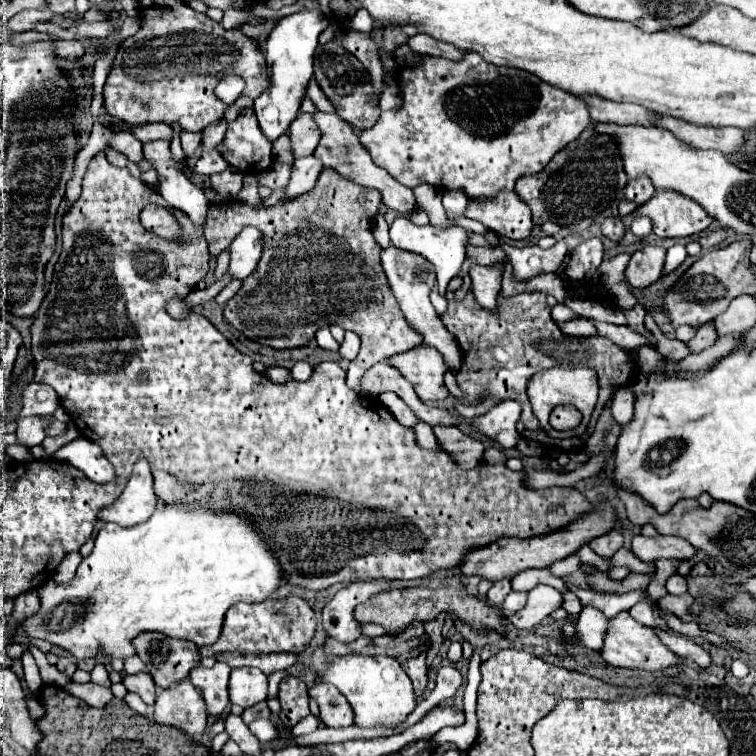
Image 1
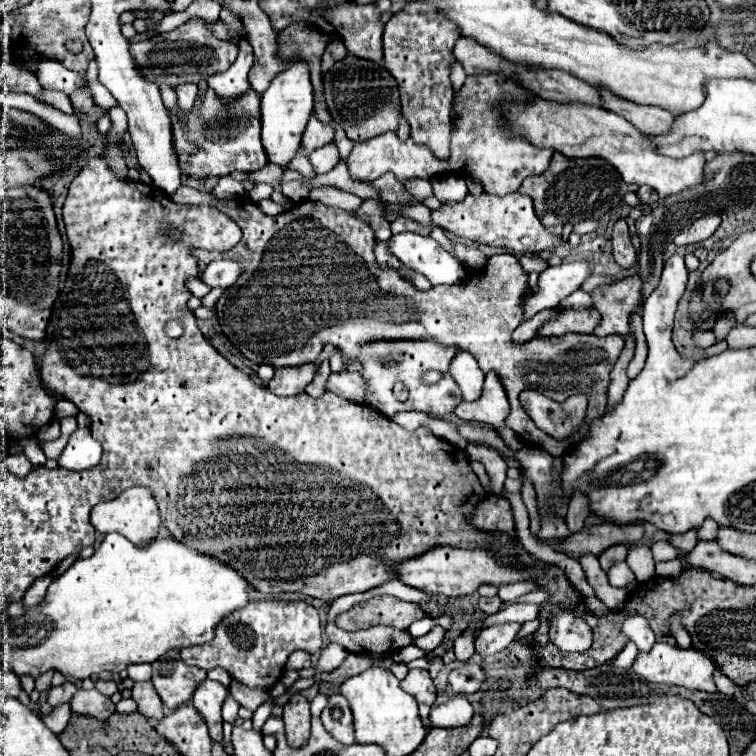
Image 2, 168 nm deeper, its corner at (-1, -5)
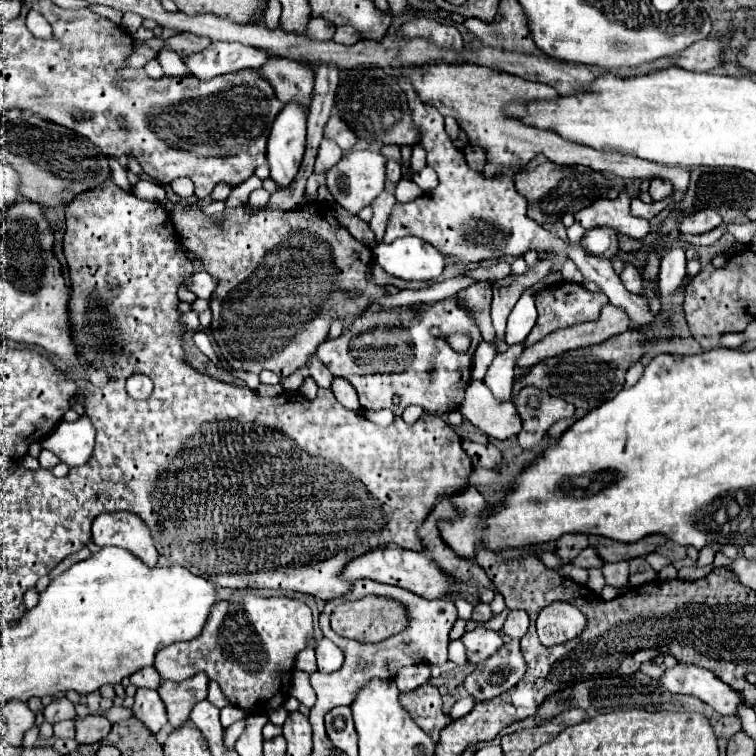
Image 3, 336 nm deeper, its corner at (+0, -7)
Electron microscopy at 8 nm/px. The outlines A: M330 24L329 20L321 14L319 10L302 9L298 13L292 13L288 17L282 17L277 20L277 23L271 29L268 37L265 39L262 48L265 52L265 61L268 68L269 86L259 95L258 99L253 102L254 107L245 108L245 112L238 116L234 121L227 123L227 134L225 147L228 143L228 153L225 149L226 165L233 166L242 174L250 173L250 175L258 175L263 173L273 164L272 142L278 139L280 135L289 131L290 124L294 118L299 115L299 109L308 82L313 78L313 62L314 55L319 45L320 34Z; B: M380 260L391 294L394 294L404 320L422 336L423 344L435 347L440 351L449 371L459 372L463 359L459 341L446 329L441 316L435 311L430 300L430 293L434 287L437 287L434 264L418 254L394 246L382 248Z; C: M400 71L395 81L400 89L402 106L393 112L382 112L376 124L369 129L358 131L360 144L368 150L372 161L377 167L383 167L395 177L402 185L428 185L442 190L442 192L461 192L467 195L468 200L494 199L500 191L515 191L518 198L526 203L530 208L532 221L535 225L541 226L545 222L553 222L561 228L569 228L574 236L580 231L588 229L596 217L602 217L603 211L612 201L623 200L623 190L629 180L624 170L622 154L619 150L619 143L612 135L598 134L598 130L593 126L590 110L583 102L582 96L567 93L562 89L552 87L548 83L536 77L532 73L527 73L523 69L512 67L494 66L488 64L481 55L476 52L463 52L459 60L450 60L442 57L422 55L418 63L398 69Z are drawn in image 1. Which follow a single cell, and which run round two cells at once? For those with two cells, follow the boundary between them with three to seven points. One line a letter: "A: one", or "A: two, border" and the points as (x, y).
A: two, border (253, 108), (253, 113), (261, 132), (271, 142)
B: one
C: two, border (591, 125), (573, 141), (564, 146), (541, 170), (519, 177), (514, 183), (515, 190)

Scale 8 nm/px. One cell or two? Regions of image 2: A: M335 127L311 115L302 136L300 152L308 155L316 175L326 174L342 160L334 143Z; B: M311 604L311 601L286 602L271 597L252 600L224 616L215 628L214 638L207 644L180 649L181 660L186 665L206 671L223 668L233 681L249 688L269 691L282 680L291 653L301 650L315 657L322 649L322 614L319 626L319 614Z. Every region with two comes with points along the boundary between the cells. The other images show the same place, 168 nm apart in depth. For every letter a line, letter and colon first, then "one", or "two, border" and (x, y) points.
A: two, border (333, 143), (330, 142), (318, 147), (308, 155)
B: one

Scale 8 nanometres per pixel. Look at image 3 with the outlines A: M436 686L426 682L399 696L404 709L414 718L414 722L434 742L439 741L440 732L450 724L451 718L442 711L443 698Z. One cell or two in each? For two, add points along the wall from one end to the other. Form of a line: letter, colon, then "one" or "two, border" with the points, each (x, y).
A: one

